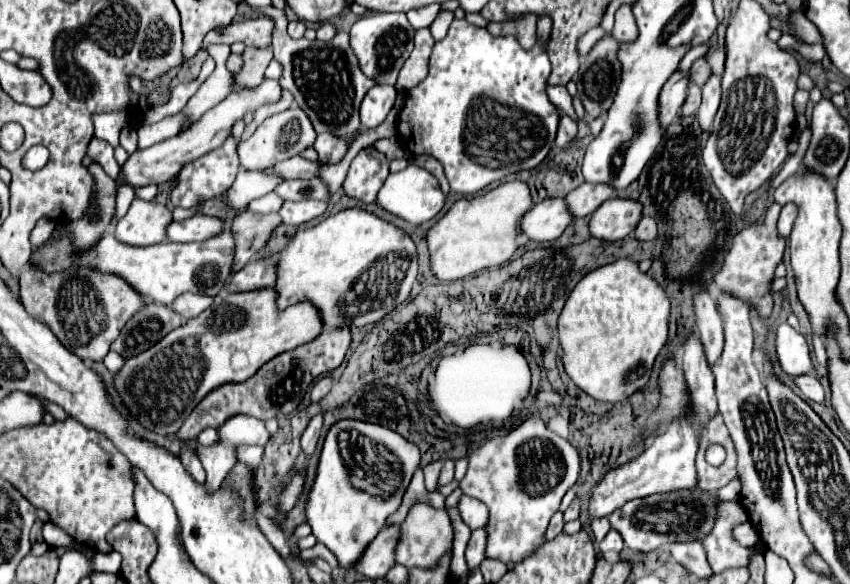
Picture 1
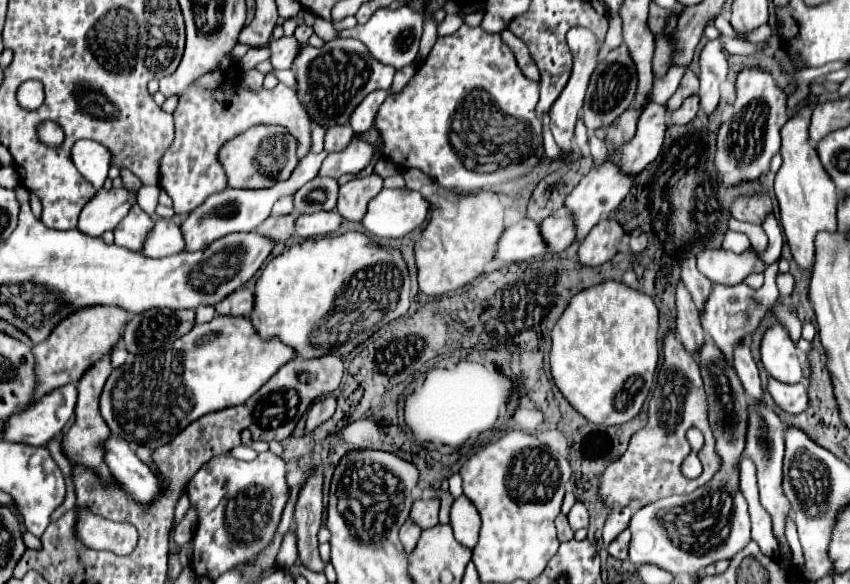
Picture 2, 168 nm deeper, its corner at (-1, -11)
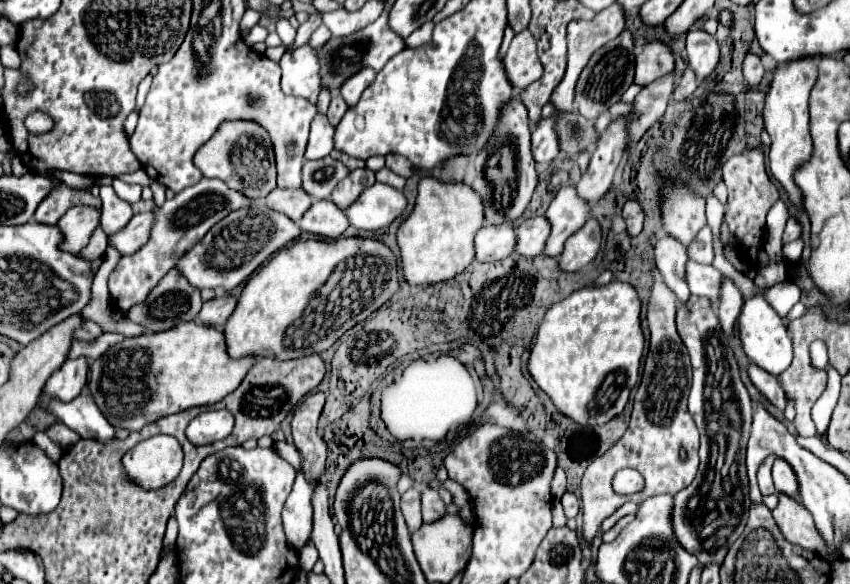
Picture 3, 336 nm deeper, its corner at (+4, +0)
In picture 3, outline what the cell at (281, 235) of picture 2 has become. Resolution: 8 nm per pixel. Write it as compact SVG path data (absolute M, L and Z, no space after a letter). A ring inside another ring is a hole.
M274 189L264 201L272 211L284 213L292 221L298 221L312 205L312 199L302 189Z

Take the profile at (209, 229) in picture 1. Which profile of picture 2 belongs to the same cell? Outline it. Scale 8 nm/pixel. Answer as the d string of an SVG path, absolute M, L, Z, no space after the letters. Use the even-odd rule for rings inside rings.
M155 220L153 230L149 230L149 238L145 238L145 246L141 248L141 254L147 258L163 258L177 254L185 248L181 230L173 220Z

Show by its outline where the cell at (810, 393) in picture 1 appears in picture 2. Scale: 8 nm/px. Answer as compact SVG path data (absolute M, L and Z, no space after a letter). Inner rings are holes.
M767 378L767 392L773 396L775 404L789 412L789 414L799 414L807 408L809 398L807 398L807 388L799 382L799 384L783 384L777 382L775 378Z

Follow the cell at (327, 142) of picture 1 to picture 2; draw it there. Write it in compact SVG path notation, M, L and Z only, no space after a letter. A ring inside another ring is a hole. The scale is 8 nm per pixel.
M349 124L345 126L331 126L325 134L325 150L327 152L337 152L343 150L353 138L353 128Z

